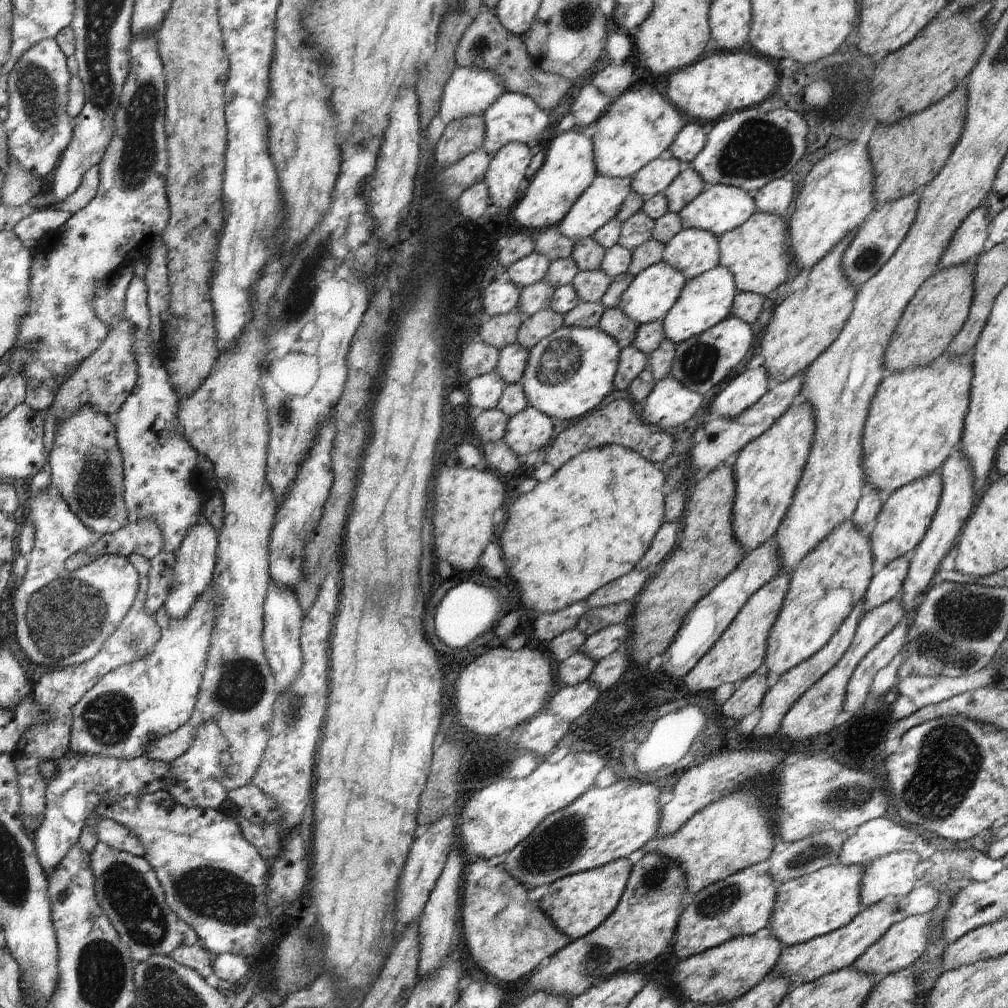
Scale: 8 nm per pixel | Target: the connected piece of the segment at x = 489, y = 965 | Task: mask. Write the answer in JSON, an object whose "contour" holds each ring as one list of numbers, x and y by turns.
{"contour":[[477,858,476,862,472,864,466,864,463,870,464,880,464,892,462,892,462,930,464,932,465,946,468,948,468,954,472,958,472,962,487,974,488,977,496,978,496,980,502,980,508,984,508,982,516,982,522,976,530,974,544,958,550,958,552,954,556,954,560,949,563,949,568,943,572,942,569,936,562,934,554,925,553,922,541,912,538,902,531,902,527,899,528,890,525,886,522,886,513,876,510,876,502,865,496,867,488,866,488,860,483,858]]}

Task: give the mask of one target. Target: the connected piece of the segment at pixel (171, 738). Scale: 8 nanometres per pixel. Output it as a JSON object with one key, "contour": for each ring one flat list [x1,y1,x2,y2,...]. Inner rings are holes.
{"contour":[[193,720,177,728,174,732,152,739,147,743,144,754,155,761,171,763,181,754,184,754,188,747,192,746,196,724,197,721]]}

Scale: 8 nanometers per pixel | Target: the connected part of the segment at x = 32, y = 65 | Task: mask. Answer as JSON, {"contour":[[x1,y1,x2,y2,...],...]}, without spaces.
{"contour":[[44,39,21,55,12,72,7,76,9,113,3,122,3,127,7,134,8,152,24,170,39,178,48,176,57,167,73,137,74,119,67,114,71,79,67,67,67,57,63,50,60,50,58,40]]}

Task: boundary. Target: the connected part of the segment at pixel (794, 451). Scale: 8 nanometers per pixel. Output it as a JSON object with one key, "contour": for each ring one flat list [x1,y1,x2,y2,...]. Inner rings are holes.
{"contour":[[800,399,757,439,749,442,739,452,733,464,733,477,735,478,735,499,731,518,731,529,735,539,745,551,750,552,760,545,772,540,781,520,793,501,797,480,800,480,811,442,814,434,814,418,812,407]]}

